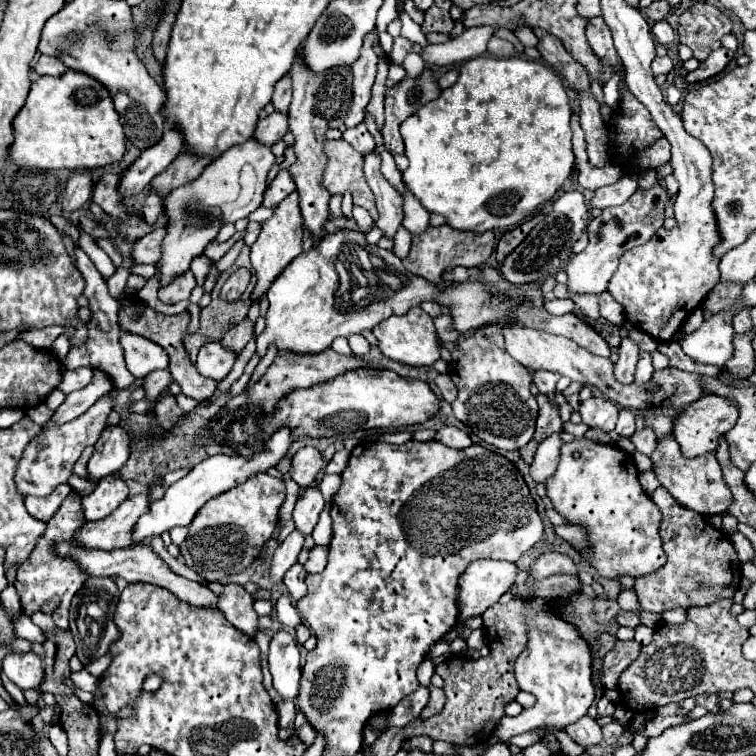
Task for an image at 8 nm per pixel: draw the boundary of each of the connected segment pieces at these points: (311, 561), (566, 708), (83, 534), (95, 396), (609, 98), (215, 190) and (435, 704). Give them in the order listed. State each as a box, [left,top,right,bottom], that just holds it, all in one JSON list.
[[304,546,328,574],[494,552,594,742],[76,490,150,550],[48,368,114,426],[603,73,624,109],[156,138,274,286],[420,684,444,718]]

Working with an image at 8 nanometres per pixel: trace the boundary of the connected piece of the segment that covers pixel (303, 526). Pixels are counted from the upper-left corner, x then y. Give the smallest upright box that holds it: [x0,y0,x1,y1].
[294,488,324,536]

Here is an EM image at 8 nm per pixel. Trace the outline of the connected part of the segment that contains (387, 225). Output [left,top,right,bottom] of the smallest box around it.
[364,152,404,238]

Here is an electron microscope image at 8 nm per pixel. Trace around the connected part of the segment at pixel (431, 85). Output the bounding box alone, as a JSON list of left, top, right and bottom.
[382,70,440,156]

